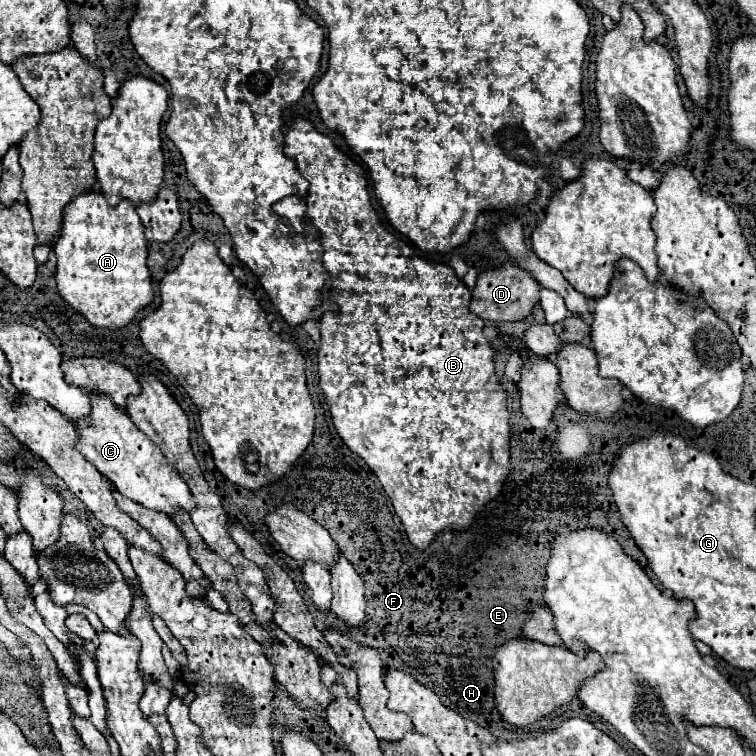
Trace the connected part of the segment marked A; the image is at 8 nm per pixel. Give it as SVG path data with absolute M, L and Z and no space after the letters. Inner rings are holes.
M100 191L78 195L64 209L64 223L54 245L54 253L58 259L56 283L60 297L94 327L124 329L146 305L154 301L152 277L146 265L148 241L144 239L144 227L136 209L128 201L120 201L116 207L110 207Z

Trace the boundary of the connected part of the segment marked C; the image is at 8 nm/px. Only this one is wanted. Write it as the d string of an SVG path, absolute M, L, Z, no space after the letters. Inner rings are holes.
M88 395L92 399L92 415L90 419L74 423L80 431L76 449L116 487L116 491L140 503L142 507L164 513L168 517L174 517L178 511L192 513L192 509L196 509L196 501L184 479L176 473L174 467L168 465L162 451L152 441L148 441L146 435L132 423L132 419L116 405L112 405L106 395Z

